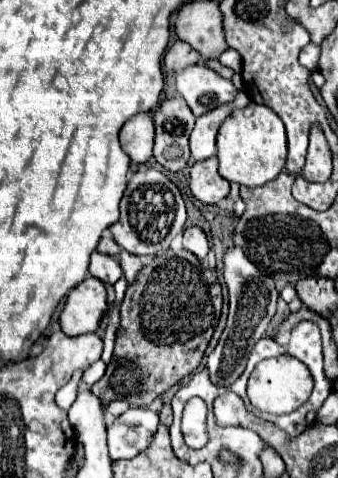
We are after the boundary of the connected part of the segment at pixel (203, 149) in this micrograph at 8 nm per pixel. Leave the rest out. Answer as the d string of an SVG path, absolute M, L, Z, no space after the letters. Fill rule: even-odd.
M231 102L225 106L217 106L209 114L203 114L197 118L195 128L191 132L189 144L191 144L191 158L195 162L207 160L209 156L215 156L215 136L223 122L223 118L231 112Z

